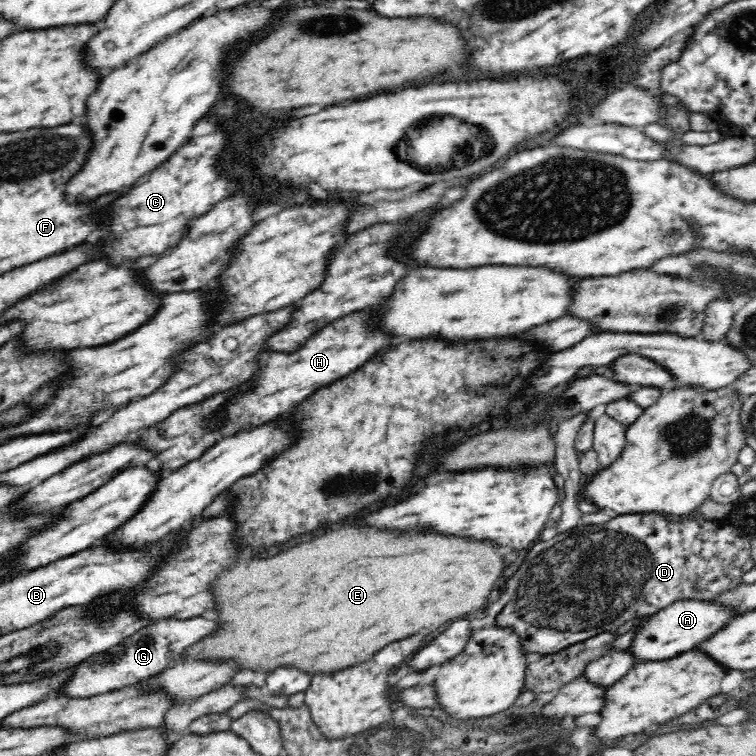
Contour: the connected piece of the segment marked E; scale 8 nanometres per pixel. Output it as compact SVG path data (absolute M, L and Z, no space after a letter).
M366 524L344 526L336 532L328 532L320 538L314 538L314 540L298 544L298 546L286 550L286 552L280 552L278 556L272 556L272 558L266 558L266 560L242 560L234 568L224 572L214 582L216 602L220 604L216 620L222 624L222 628L216 636L208 636L206 640L202 640L202 642L194 644L192 648L188 648L184 654L186 654L186 658L200 658L200 660L232 660L240 668L266 670L266 672L272 672L278 666L295 666L312 674L332 673L340 669L350 668L352 665L363 663L364 660L372 658L376 652L380 652L380 648L384 648L384 646L388 646L396 640L404 640L408 636L414 636L416 632L422 632L424 628L436 628L436 626L452 620L454 616L464 616L464 614L470 614L470 612L478 610L480 606L484 606L488 602L490 592L494 590L494 584L502 576L504 566L506 566L504 558L496 550L498 548L494 544L464 540L464 538L458 538L458 536L444 536L440 532L430 532L430 530L422 532L422 534L402 534L400 536L400 534L394 534L394 532L370 528Z

